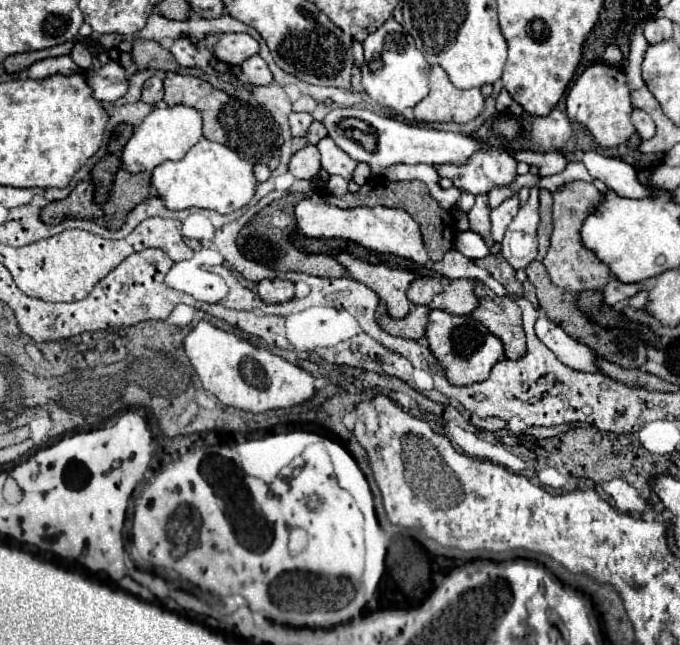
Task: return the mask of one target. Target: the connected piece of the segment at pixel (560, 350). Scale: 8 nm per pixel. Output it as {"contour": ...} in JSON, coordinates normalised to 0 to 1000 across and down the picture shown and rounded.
{"contour":[[[793,487],[787,499],[790,524],[837,571],[854,577],[875,577],[875,546],[854,530],[846,530],[825,505],[810,499],[801,487]]]}

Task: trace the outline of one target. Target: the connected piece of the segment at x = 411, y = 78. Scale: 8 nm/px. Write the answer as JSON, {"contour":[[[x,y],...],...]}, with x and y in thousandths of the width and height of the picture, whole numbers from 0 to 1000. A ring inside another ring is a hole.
{"contour":[[[572,28],[563,40],[557,40],[551,50],[546,50],[537,65],[537,96],[531,102],[531,130],[546,155],[551,155],[557,164],[566,164],[581,174],[593,174],[599,167],[607,167],[613,158],[619,158],[631,146],[631,99],[610,74],[610,65],[601,53],[593,50],[593,40],[581,34],[581,28]]]}

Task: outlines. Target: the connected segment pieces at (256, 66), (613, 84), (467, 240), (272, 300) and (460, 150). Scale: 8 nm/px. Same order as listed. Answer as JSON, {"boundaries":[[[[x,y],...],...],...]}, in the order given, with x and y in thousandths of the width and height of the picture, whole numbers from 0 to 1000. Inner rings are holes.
{"boundaries":[[[[369,87],[369,90],[363,90],[363,93],[354,99],[354,109],[357,109],[357,121],[363,121],[366,130],[393,133],[393,130],[401,127],[399,112],[396,112],[393,99],[384,93],[384,87]]],[[[899,99],[866,102],[846,124],[846,133],[840,133],[840,140],[834,143],[831,174],[837,186],[860,192],[860,198],[869,205],[881,229],[890,229],[890,233],[922,220],[934,208],[934,195],[928,192],[931,164],[925,155],[925,136],[913,102],[899,102]]],[[[693,357],[687,360],[675,360],[672,369],[669,369],[669,384],[675,391],[681,391],[687,400],[693,403],[701,403],[701,400],[713,400],[719,397],[719,384],[713,381],[710,369]]],[[[401,431],[401,434],[384,434],[378,440],[381,447],[381,462],[393,471],[413,471],[422,468],[434,459],[434,443],[425,434]]],[[[490,167],[481,174],[481,180],[472,186],[481,198],[481,211],[490,214],[490,220],[510,236],[525,251],[540,251],[549,264],[549,270],[563,270],[563,264],[575,254],[681,254],[699,233],[716,233],[716,226],[704,223],[701,217],[669,208],[669,205],[649,205],[637,198],[616,198],[601,195],[596,189],[557,180],[537,167]],[[613,202],[622,202],[613,211]]]]}

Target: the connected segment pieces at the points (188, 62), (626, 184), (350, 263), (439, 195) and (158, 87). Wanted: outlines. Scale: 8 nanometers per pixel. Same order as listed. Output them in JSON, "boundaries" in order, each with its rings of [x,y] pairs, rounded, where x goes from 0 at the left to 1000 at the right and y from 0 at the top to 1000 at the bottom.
{"boundaries":[[[[260,59],[257,62],[257,68],[251,71],[251,84],[257,87],[257,93],[266,99],[266,102],[275,102],[275,105],[281,105],[281,102],[287,102],[287,71],[284,71],[284,65],[278,62],[278,59]]],[[[857,236],[851,242],[860,251],[866,270],[872,276],[881,276],[884,282],[890,282],[890,288],[904,295],[910,304],[949,307],[954,301],[954,295],[949,288],[940,288],[934,260],[919,254],[916,248],[893,245],[881,236]]],[[[499,394],[496,406],[507,412],[510,425],[546,447],[566,471],[569,484],[578,493],[596,493],[604,468],[599,465],[596,453],[599,443],[607,437],[607,425],[599,419],[578,419],[566,409],[540,409],[528,400],[519,400],[513,394]]],[[[634,288],[631,291],[631,301],[654,322],[654,326],[660,326],[672,310],[675,310],[675,295],[666,288],[666,291],[646,291],[646,288]]],[[[222,118],[213,130],[210,130],[210,146],[207,155],[216,161],[234,161],[240,155],[240,124],[234,118]]]]}

